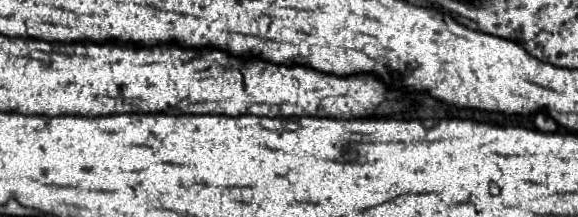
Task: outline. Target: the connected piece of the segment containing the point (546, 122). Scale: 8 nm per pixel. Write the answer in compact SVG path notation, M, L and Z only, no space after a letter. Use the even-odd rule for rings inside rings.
M543 111L537 113L537 117L535 117L535 127L541 129L541 131L547 131L547 133L557 131L557 123L555 123L555 119L549 117L549 115L545 115Z

